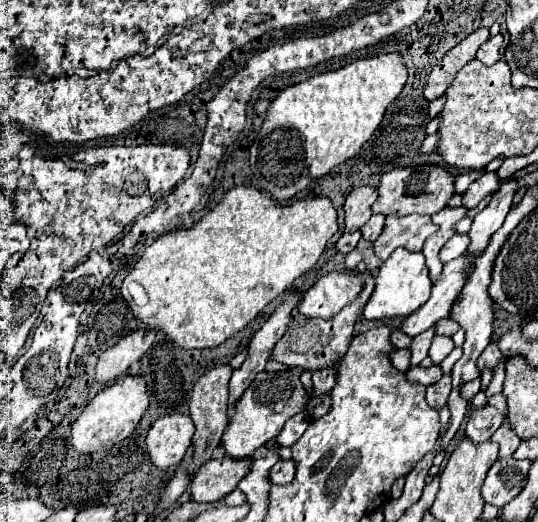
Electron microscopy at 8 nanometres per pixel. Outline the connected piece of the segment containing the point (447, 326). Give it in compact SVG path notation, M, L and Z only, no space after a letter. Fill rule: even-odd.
M448 317L441 319L435 324L435 331L437 335L452 337L459 330L459 328L459 324Z

